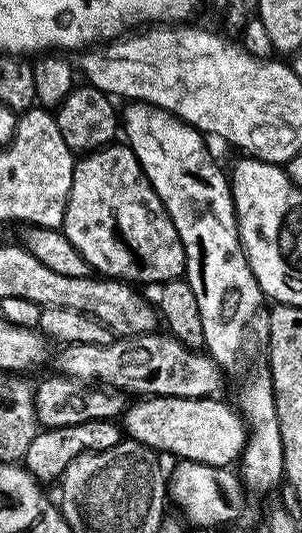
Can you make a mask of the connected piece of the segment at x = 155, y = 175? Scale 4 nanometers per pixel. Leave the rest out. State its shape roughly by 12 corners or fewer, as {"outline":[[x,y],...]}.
{"outline":[[126,103],[124,143],[185,251],[204,351],[247,429],[246,489],[280,485],[269,308],[206,137]]}

